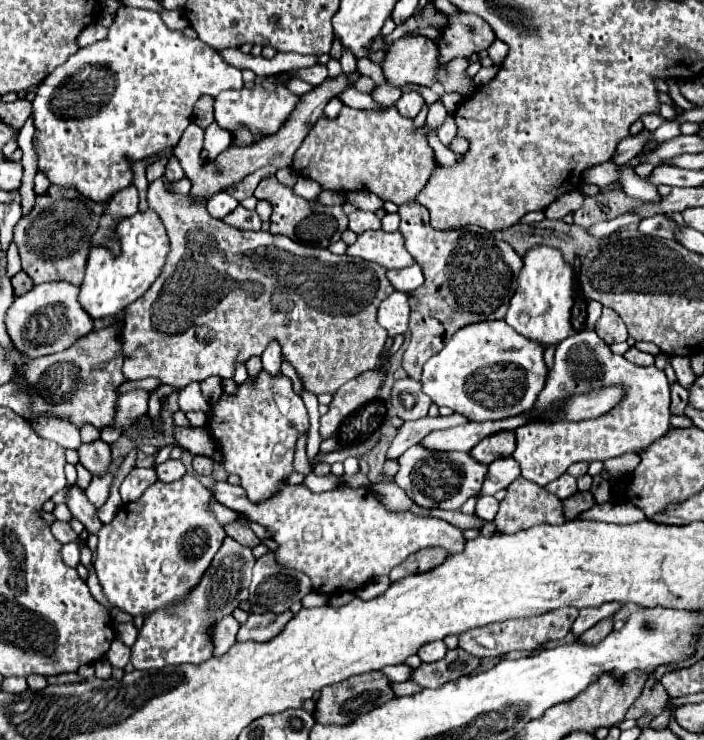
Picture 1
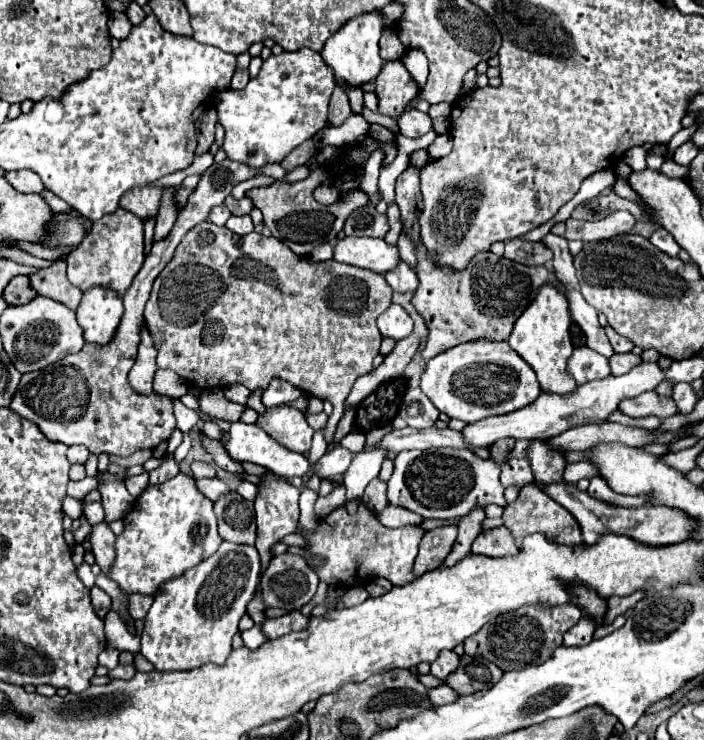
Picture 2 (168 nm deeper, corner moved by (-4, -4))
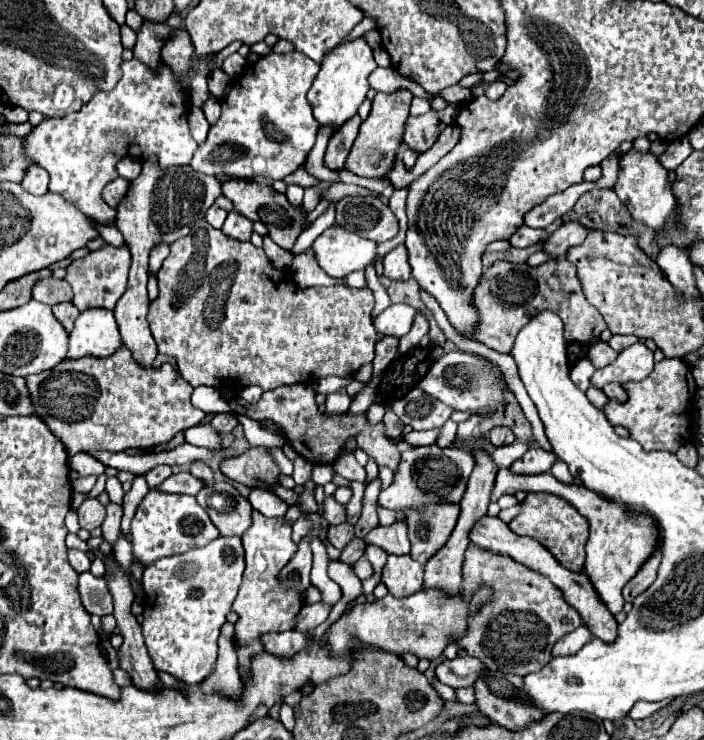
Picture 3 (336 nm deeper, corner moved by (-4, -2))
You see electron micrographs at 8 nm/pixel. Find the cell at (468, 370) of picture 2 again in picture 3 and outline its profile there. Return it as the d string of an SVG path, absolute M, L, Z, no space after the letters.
M451 352L439 358L435 366L425 374L425 378L419 382L419 388L425 390L429 396L439 398L441 402L447 402L453 410L479 410L485 406L501 406L505 400L503 390L503 378L493 372L493 364L487 362L481 356L465 354L465 352Z

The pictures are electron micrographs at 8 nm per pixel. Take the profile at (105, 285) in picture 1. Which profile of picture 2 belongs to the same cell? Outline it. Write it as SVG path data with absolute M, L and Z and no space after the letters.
M103 286L87 290L77 308L77 320L85 332L85 340L93 344L107 344L115 334L121 316L123 296L113 288Z

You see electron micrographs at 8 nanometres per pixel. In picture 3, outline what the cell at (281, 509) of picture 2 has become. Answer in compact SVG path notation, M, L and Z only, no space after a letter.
M257 510L251 514L251 528L247 528L241 536L245 550L245 572L239 586L239 594L233 602L233 610L239 620L235 622L235 644L239 656L239 670L249 670L251 658L263 652L261 636L267 632L285 632L295 630L297 614L303 606L303 596L297 590L283 588L279 582L279 570L293 558L297 552L297 544L291 540L291 524L283 518L265 518Z

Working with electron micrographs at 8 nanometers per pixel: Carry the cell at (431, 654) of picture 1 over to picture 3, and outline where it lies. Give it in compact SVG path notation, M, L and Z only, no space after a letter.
M463 656L463 658L453 658L453 660L445 660L443 664L437 666L437 678L441 684L447 684L451 688L467 688L473 686L475 680L485 672L485 664L477 658L471 656Z

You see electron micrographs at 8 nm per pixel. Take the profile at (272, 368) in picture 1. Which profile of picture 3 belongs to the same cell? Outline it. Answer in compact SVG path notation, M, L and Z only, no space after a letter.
M245 386L239 390L239 396L245 398L249 404L255 404L261 398L261 394L263 394L263 390L259 390L257 386Z

